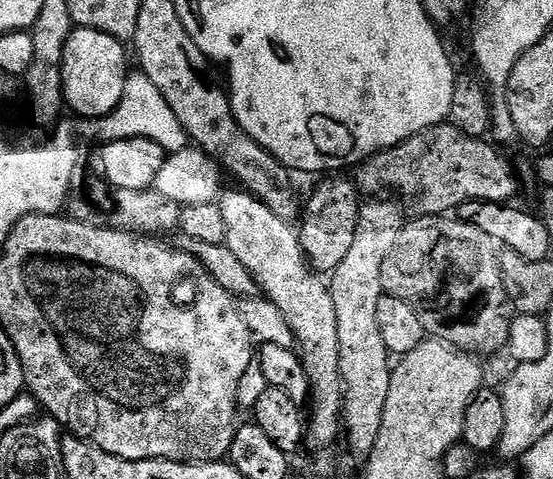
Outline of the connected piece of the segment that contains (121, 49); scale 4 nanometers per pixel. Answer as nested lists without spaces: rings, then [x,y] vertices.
[[[72,29],[63,57],[63,100],[66,109],[90,120],[113,113],[117,104],[121,104],[121,92],[125,92],[129,73],[127,54],[129,58],[128,47],[105,32]]]

